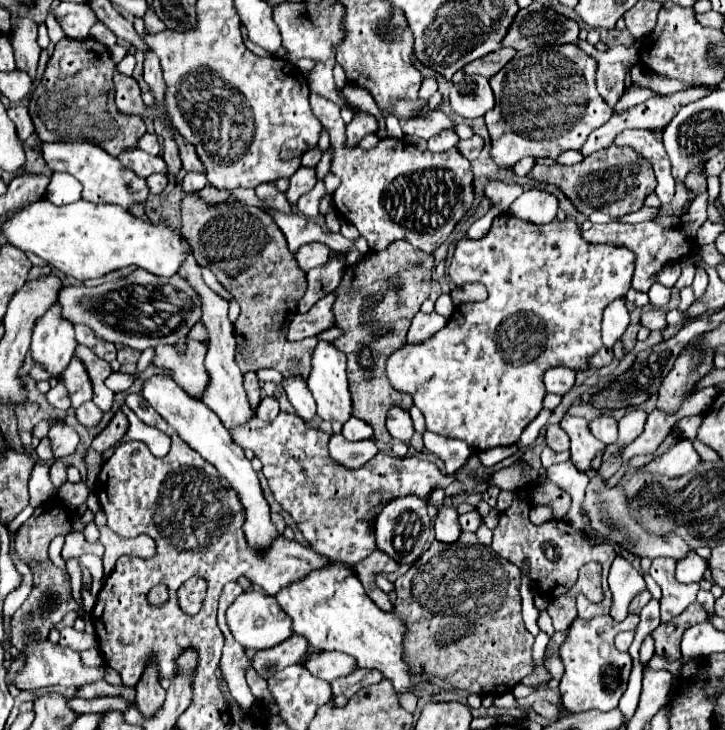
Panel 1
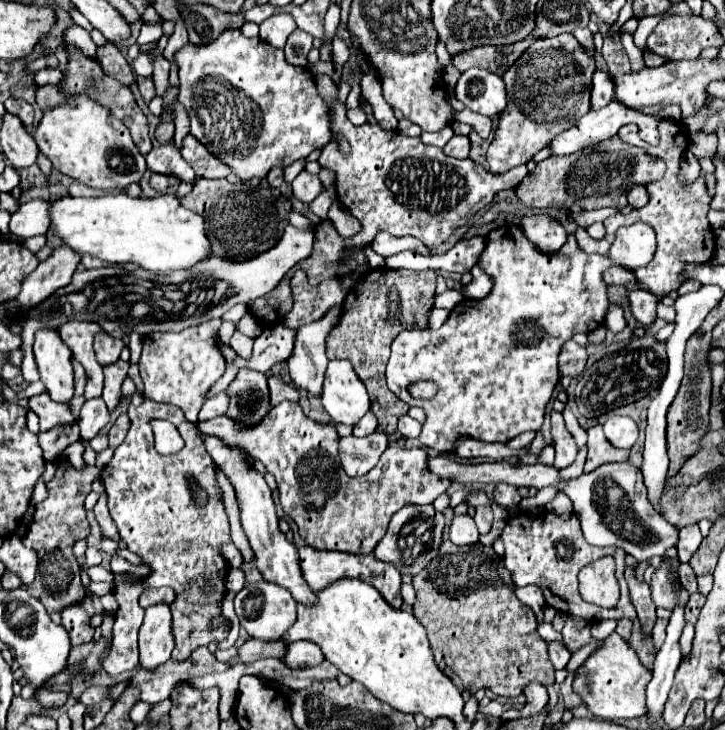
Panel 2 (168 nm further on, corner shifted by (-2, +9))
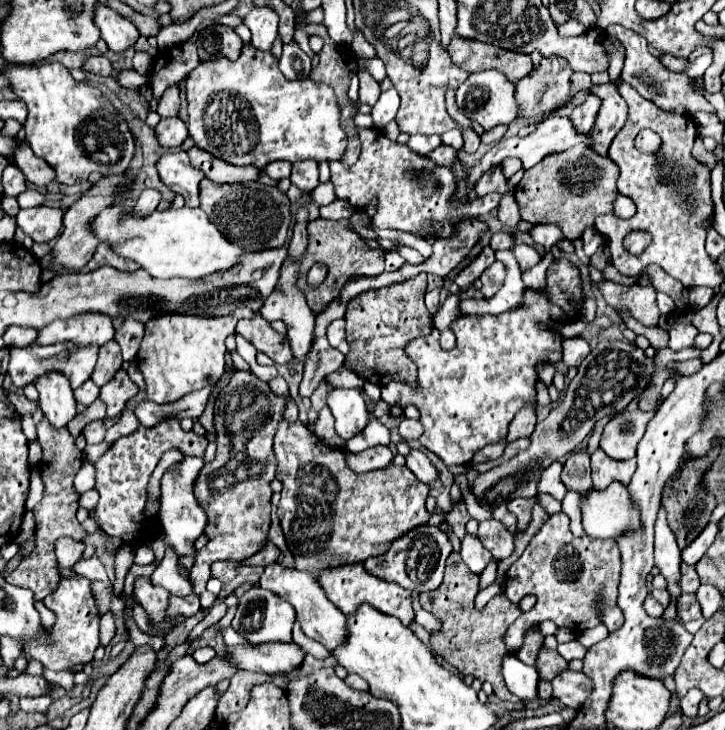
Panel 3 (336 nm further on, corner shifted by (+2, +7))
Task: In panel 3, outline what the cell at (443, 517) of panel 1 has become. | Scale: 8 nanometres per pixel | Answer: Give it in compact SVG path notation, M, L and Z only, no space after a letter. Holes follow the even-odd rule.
M472 535L464 537L460 555L462 555L464 563L470 567L470 571L476 573L476 575L480 575L484 571L484 567L488 565L488 561L492 559L488 549L484 549L484 545L476 537L472 537Z

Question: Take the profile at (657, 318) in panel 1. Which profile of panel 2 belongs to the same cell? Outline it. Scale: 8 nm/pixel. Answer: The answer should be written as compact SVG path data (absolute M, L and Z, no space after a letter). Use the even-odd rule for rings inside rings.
M644 289L630 291L632 315L638 319L640 325L648 325L656 319L656 305L658 305L658 299L650 291L644 291Z

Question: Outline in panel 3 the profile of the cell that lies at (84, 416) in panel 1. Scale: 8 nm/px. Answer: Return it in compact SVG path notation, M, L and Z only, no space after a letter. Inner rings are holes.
M92 421L92 423L84 429L86 443L102 443L102 441L104 441L104 435L106 435L106 427L104 427L102 421Z

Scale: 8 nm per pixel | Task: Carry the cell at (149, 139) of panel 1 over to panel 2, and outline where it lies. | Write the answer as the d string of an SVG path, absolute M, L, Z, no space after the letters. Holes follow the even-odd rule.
M160 123L160 127L156 129L156 141L158 143L170 141L172 135L174 135L174 125L172 123Z

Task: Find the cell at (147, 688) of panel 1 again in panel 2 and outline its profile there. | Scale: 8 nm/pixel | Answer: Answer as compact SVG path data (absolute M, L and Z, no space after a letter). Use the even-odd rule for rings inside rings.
M166 603L146 609L146 617L140 627L140 665L146 671L154 671L170 659L174 649L170 619L170 607Z

